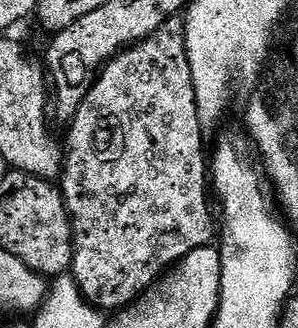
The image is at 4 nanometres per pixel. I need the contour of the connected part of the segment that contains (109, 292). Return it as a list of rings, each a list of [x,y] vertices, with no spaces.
[[[175,16],[167,23],[163,23],[163,27],[159,27],[159,31],[155,31],[145,41],[140,41],[138,45],[131,45],[128,49],[117,54],[108,65],[101,71],[97,82],[91,87],[91,91],[87,95],[87,99],[83,99],[83,103],[79,107],[79,111],[73,117],[69,129],[69,145],[67,141],[67,148],[63,153],[63,172],[59,178],[59,188],[63,196],[65,196],[65,206],[69,212],[69,220],[73,223],[73,267],[71,276],[75,284],[79,287],[79,291],[85,296],[85,300],[95,309],[102,311],[120,311],[133,304],[142,293],[145,293],[150,287],[157,282],[157,278],[162,276],[166,271],[173,268],[177,262],[183,260],[185,256],[191,251],[195,251],[199,247],[210,244],[215,237],[215,225],[213,229],[213,213],[209,210],[209,197],[211,201],[211,193],[207,188],[207,153],[205,157],[205,137],[207,137],[206,130],[201,127],[201,120],[199,119],[199,107],[195,99],[195,83],[191,79],[191,63],[187,59],[187,47],[185,46],[185,22],[180,16]]]

